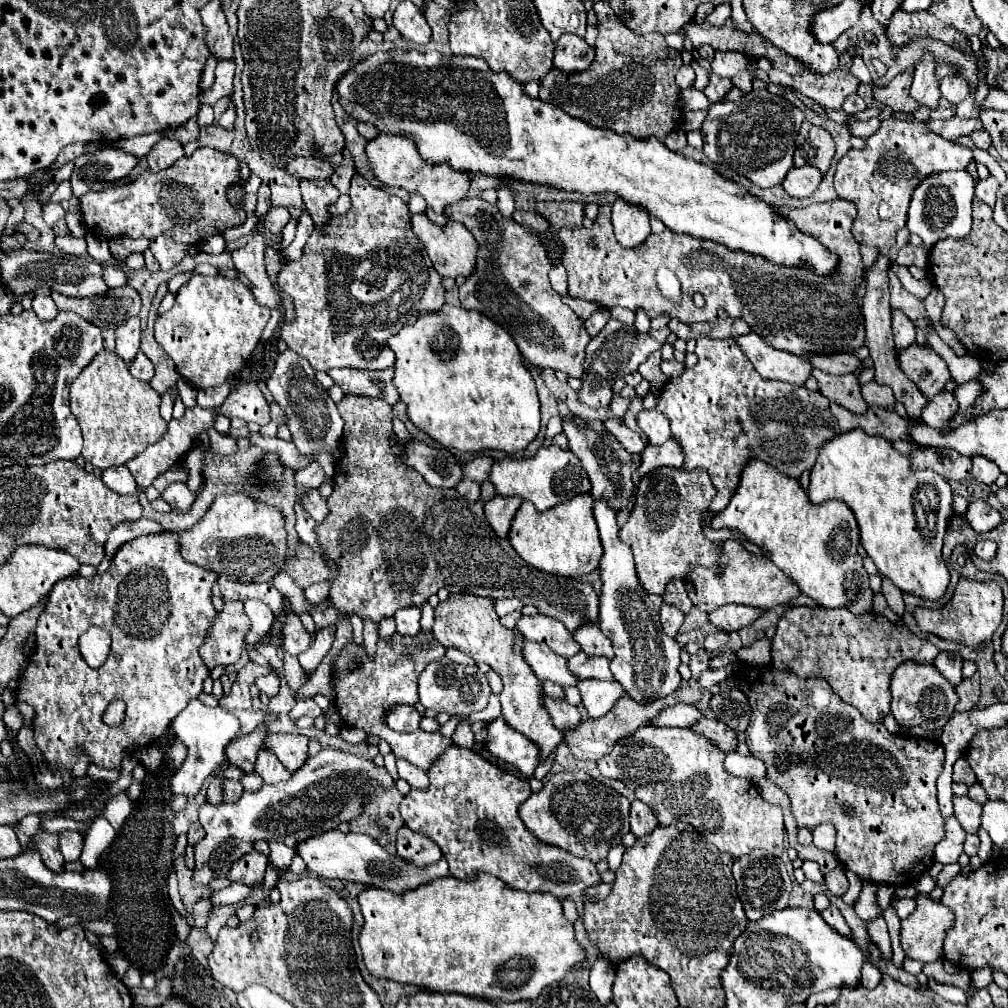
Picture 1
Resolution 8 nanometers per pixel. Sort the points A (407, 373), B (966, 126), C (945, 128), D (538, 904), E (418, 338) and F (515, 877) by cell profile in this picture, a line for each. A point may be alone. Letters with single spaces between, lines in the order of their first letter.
A E
B C
D
F

